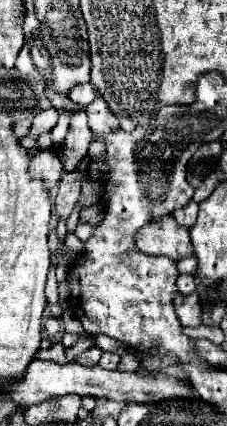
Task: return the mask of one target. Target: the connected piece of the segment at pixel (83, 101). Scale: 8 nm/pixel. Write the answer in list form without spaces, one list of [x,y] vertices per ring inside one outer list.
[[[85,83],[85,85],[77,85],[77,87],[69,93],[69,97],[71,97],[75,103],[87,107],[89,103],[93,103],[93,101],[99,97],[99,93],[97,93],[97,89],[95,89],[91,83]]]

